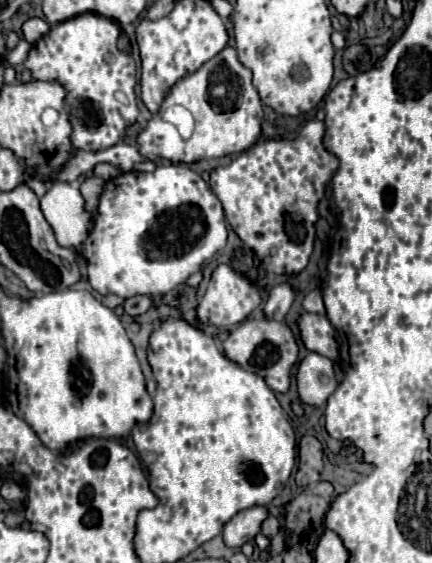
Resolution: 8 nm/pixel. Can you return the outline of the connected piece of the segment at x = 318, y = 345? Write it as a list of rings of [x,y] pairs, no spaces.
[[[302,312],[300,318],[296,320],[296,324],[298,324],[306,350],[318,352],[330,360],[336,360],[338,344],[334,338],[334,328],[326,316]]]

